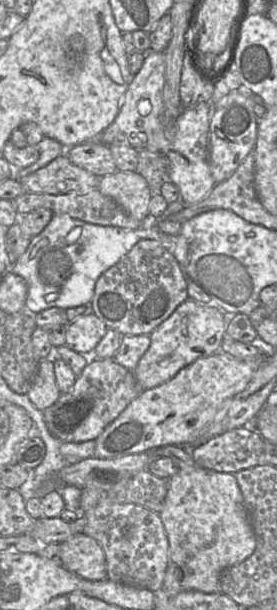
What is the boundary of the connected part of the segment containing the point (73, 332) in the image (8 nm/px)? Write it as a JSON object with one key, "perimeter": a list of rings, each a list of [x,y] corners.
{"perimeter":[[[88,312],[68,324],[65,345],[82,355],[91,356],[107,329],[101,319]]]}

